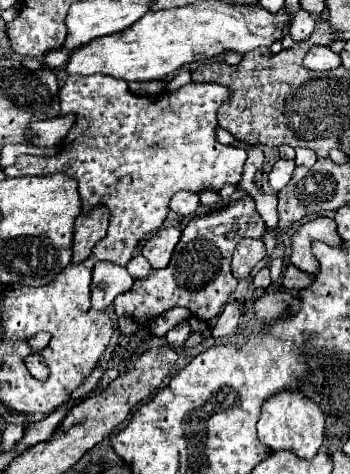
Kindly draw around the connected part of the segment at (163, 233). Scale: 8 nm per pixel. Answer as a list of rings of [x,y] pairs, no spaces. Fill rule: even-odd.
[[[162,227],[158,229],[142,247],[142,255],[150,261],[154,269],[164,269],[170,263],[170,257],[174,253],[176,243],[180,241],[180,229],[178,227]]]

